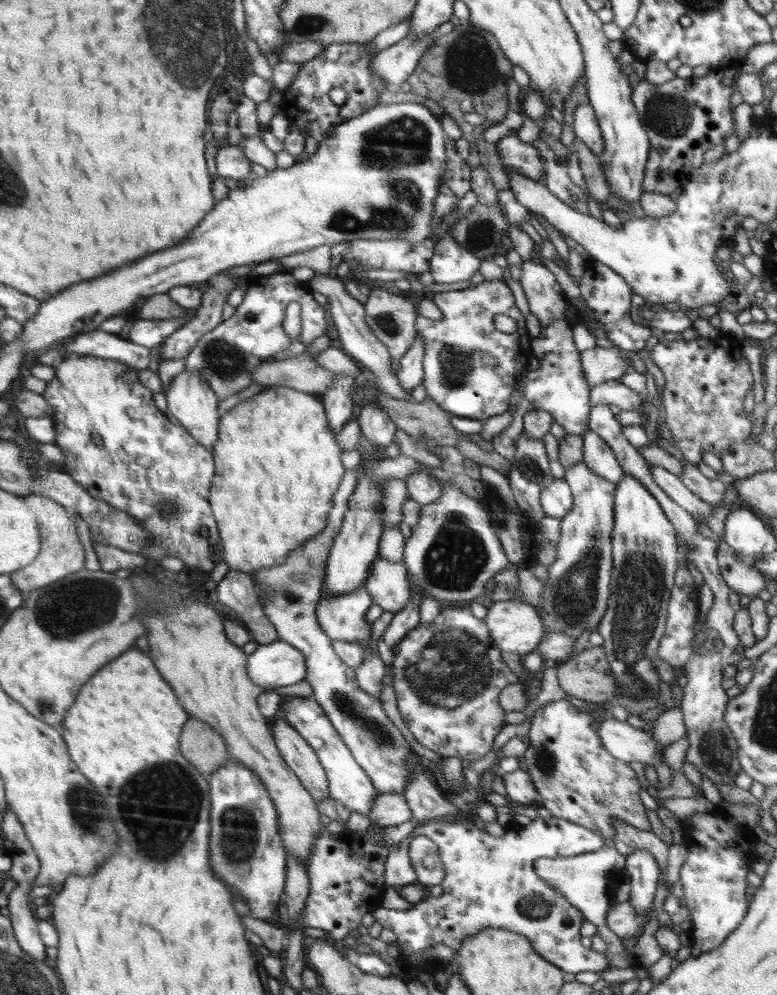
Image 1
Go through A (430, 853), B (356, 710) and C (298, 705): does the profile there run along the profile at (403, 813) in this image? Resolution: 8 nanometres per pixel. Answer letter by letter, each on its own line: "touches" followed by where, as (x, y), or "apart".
A: apart
B: touches (391, 792)
C: touches (370, 806)

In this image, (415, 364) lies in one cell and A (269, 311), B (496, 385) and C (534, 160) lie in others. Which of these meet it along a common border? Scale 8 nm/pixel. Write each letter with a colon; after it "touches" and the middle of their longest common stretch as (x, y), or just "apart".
A: apart
B: touches (423, 355)
C: apart

